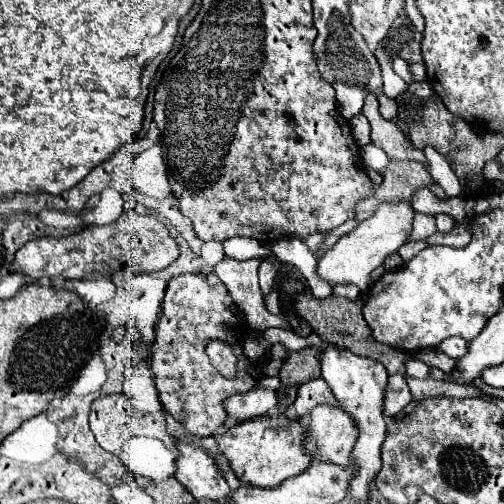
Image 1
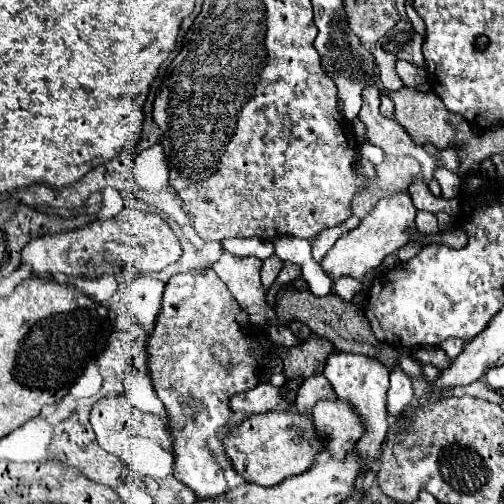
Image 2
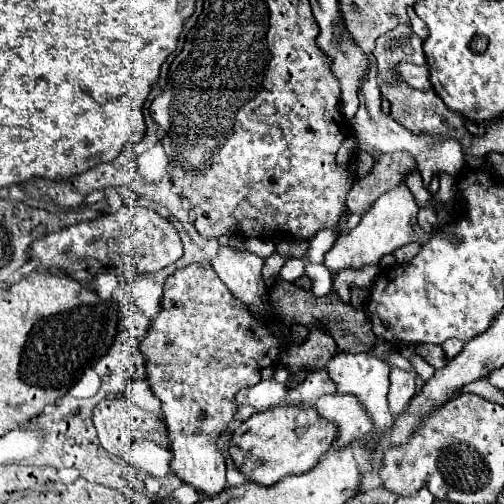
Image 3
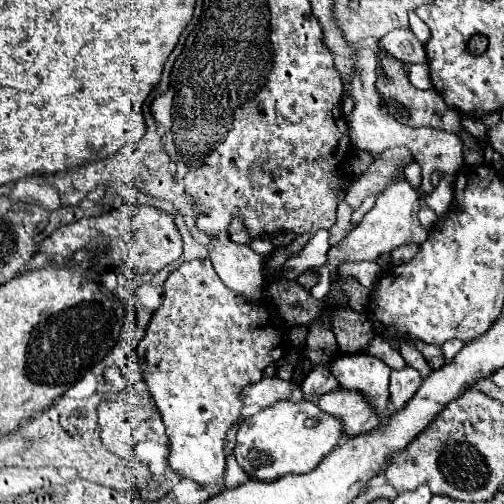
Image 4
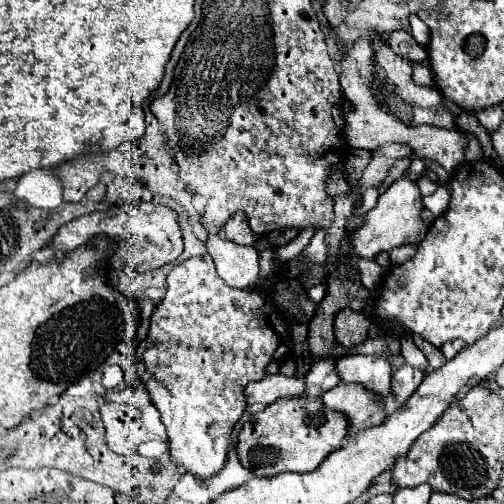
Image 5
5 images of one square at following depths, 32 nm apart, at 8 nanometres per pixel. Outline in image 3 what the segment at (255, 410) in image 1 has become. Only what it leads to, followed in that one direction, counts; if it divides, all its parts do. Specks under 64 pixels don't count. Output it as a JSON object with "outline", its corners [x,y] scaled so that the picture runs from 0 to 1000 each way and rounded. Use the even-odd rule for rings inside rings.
{"outline":[[[516,754],[508,766],[472,778],[468,806],[500,806],[508,810],[508,817],[524,817],[563,798],[567,786],[571,786],[567,762],[552,762],[544,754]]]}

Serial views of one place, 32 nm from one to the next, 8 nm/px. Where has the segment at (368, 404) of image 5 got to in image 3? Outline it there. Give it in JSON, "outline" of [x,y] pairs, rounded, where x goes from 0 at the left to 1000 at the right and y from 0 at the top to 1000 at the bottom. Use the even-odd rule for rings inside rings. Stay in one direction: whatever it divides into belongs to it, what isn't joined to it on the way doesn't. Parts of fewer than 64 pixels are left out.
{"outline":[[[639,786],[623,810],[635,829],[667,849],[667,877],[659,881],[659,893],[679,893],[702,873],[738,857],[738,837],[730,833],[726,817],[714,802],[706,802],[706,794],[694,794],[694,786]]]}

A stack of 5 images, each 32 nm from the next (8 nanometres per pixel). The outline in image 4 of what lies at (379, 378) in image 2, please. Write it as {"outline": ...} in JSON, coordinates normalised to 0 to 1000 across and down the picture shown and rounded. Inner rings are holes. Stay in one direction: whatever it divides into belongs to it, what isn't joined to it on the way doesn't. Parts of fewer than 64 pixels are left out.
{"outline":[[[671,702],[655,714],[655,738],[683,774],[706,774],[754,829],[754,845],[774,833],[770,750],[774,726],[734,702]]]}

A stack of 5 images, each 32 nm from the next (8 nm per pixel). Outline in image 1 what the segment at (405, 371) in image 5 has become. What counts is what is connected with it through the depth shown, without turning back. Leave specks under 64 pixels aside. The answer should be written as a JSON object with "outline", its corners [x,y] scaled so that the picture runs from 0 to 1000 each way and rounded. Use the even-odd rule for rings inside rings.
{"outline":[[[782,742],[770,750],[770,766],[762,778],[762,825],[786,825],[810,798],[817,798],[817,782],[806,766],[806,750]]]}

